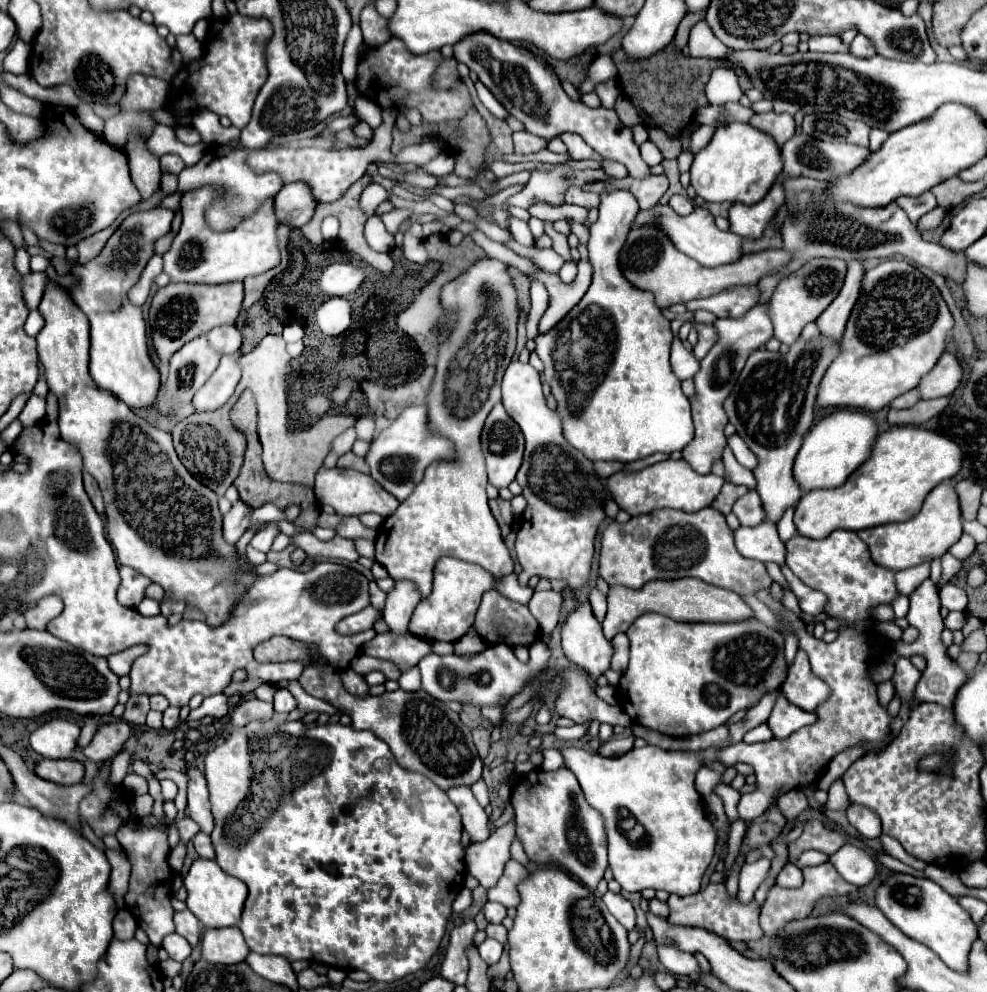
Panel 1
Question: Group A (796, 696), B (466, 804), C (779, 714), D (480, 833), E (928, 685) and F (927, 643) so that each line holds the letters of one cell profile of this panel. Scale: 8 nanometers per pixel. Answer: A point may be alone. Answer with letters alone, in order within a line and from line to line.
A
B D
C
E F

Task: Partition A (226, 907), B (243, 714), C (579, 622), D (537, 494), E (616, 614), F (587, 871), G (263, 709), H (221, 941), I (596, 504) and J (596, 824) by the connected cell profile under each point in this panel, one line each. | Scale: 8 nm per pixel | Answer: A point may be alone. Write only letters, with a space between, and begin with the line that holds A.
A
B G
C
D I
E
F J
H

